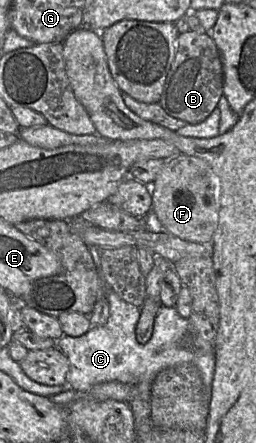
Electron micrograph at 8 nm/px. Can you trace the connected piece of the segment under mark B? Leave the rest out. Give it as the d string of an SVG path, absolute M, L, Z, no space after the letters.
M187 31L178 35L175 55L159 100L164 111L187 124L204 121L223 95L223 70L219 51L210 33Z

